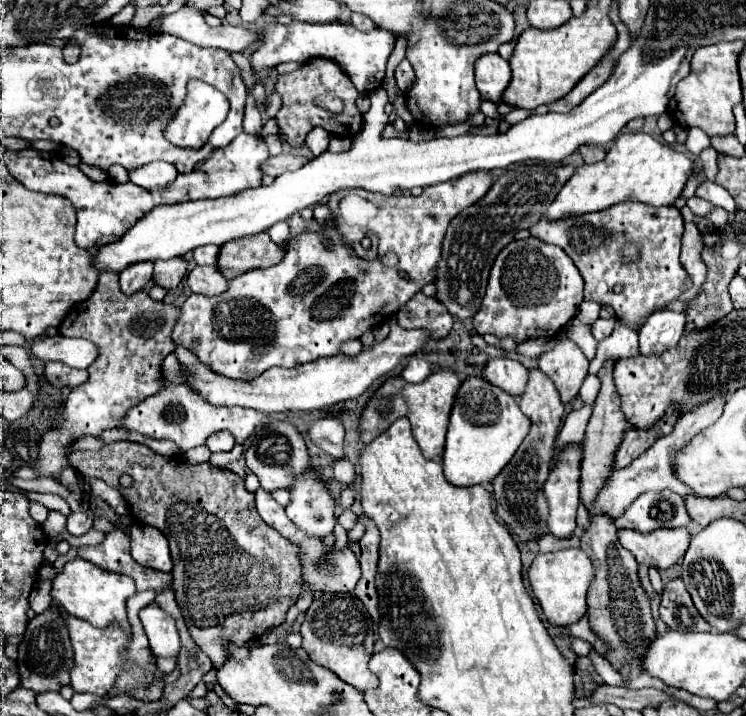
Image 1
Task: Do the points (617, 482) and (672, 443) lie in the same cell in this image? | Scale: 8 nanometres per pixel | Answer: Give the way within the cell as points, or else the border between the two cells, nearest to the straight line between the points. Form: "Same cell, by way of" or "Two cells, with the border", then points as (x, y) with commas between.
Same cell, by way of (645, 463)

